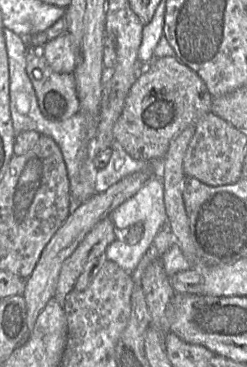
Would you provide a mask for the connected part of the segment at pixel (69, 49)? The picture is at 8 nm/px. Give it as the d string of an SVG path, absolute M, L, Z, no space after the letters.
M66 32L40 48L41 55L57 73L73 73L76 67L75 44L69 32Z

